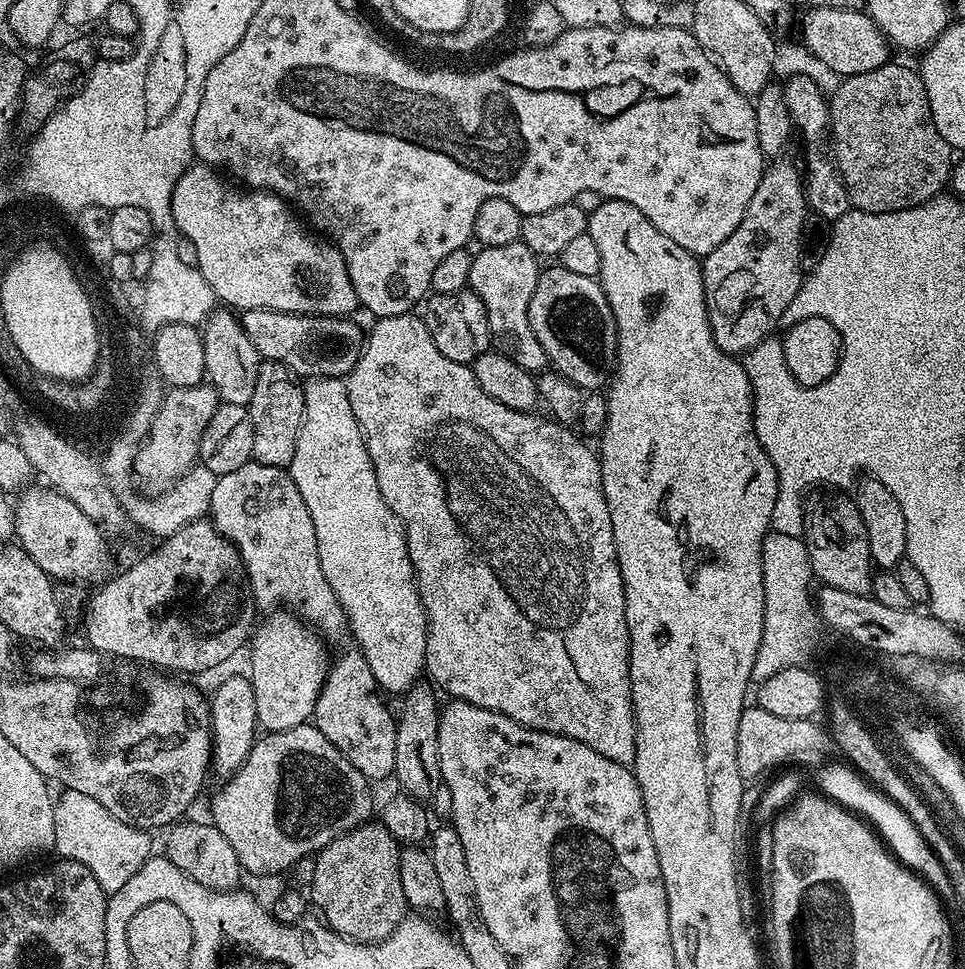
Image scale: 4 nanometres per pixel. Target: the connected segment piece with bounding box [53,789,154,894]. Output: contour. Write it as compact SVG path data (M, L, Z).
M65 789L53 808L55 851L59 857L82 862L98 879L104 892L115 894L145 864L153 853L151 836L147 831L130 826L112 814L100 802L86 794Z

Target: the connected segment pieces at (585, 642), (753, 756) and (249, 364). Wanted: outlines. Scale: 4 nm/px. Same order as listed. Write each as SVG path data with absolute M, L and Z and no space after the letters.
M407 312L397 316L381 316L375 323L372 329L367 329L364 349L348 373L346 383L350 394L350 410L354 410L354 418L364 436L364 445L378 478L378 490L382 490L386 506L390 506L390 510L394 510L396 517L404 523L408 557L428 619L424 655L426 676L429 676L427 679L441 693L449 692L447 695L453 700L465 700L491 712L506 714L506 718L523 724L525 728L569 736L590 746L590 750L598 750L598 754L602 754L602 758L610 758L610 762L635 765L636 716L632 712L628 665L626 598L616 557L610 510L602 490L599 455L593 449L591 452L571 427L551 418L543 420L532 412L510 410L510 406L490 398L490 394L482 390L469 365L450 362L450 358L446 358L446 354L434 346L434 338L430 338L430 330L426 330L419 315Z
M759 706L745 707L738 722L738 770L745 781L752 782L755 776L768 772L771 768L782 766L819 765L825 759L828 748L833 747L832 737L823 723L816 724L815 719L791 720L778 718L770 710Z
M232 310L213 311L202 325L202 335L206 350L204 374L207 383L215 389L223 403L247 406L250 398L254 398L254 382L258 382L258 366L262 357L254 342L250 342L250 338L244 333L237 313Z

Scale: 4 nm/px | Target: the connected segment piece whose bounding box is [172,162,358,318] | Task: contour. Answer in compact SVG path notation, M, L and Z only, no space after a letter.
M193 162L178 178L172 198L174 222L179 235L194 242L198 250L195 267L200 269L214 290L217 301L232 310L265 308L293 312L299 316L351 317L352 311L357 311L358 301L346 270L346 262L339 250L328 242L319 244L315 235L307 236L304 233L305 225L290 207L289 201L275 192L235 192L230 185L224 184L220 175L217 169L209 165Z

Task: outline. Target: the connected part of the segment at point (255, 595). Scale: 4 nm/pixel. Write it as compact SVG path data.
M249 460L246 466L230 470L230 474L219 477L214 494L208 503L208 512L213 524L222 536L228 537L238 550L248 575L248 591L255 607L276 610L283 606L297 615L309 628L315 630L325 641L340 640L348 632L348 615L342 610L318 558L318 538L314 538L314 522L310 522L310 510L294 486L288 468L262 466L256 460Z

